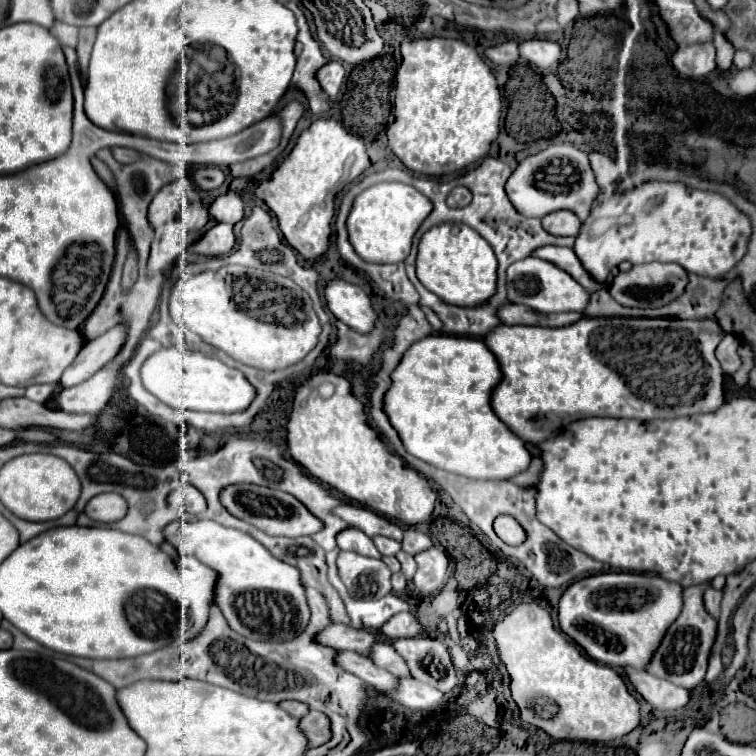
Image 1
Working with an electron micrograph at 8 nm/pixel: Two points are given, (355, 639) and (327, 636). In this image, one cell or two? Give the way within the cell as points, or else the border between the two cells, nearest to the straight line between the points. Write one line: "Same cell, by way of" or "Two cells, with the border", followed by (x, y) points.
Same cell, by way of (341, 639)

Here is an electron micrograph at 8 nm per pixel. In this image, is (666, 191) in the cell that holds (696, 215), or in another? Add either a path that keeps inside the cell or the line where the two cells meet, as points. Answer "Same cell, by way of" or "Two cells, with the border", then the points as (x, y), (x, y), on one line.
Same cell, by way of (681, 200)

